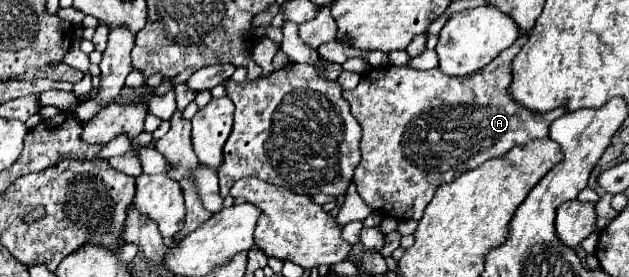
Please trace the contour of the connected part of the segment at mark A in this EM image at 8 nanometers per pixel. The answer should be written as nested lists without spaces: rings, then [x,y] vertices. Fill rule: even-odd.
[[[521,30],[521,32],[519,32],[519,38],[517,38],[517,42],[515,42],[513,46],[509,46],[507,50],[503,50],[493,62],[489,62],[489,66],[485,66],[485,68],[481,68],[481,70],[469,74],[467,78],[445,76],[439,68],[433,68],[433,70],[415,70],[415,68],[409,68],[409,66],[399,68],[399,66],[391,66],[391,64],[389,64],[389,66],[381,66],[381,68],[373,68],[373,70],[369,70],[369,72],[365,72],[365,74],[361,76],[361,82],[357,84],[355,90],[343,90],[343,98],[351,104],[351,114],[359,120],[359,124],[361,124],[361,128],[363,128],[363,138],[361,138],[361,154],[363,154],[363,158],[361,158],[359,166],[355,168],[353,180],[355,180],[355,184],[357,184],[359,196],[365,200],[365,204],[367,204],[369,208],[373,208],[373,210],[377,210],[377,212],[391,212],[391,210],[395,208],[395,218],[397,218],[397,220],[407,220],[407,218],[419,220],[419,218],[423,216],[427,204],[431,202],[435,190],[437,190],[441,184],[453,182],[453,180],[455,180],[457,176],[461,176],[463,172],[477,168],[479,164],[483,164],[483,162],[489,160],[489,158],[503,156],[505,152],[509,152],[509,150],[511,150],[513,146],[517,146],[517,144],[527,144],[527,142],[531,142],[531,140],[535,140],[535,138],[547,138],[547,134],[549,134],[549,124],[551,124],[553,120],[557,120],[559,116],[563,116],[567,110],[565,110],[565,108],[557,108],[557,110],[551,110],[551,112],[545,112],[545,114],[537,114],[537,112],[533,112],[533,110],[523,108],[521,104],[517,104],[517,102],[509,96],[509,86],[511,86],[511,80],[513,80],[513,78],[511,78],[511,76],[513,76],[513,74],[511,74],[511,62],[513,62],[513,58],[515,58],[515,54],[521,50],[521,46],[527,42],[527,38],[529,38],[529,32]]]

